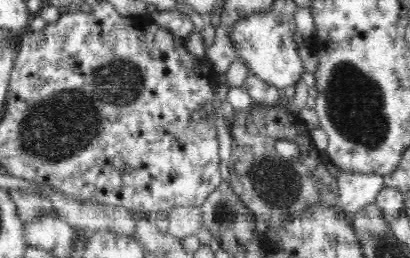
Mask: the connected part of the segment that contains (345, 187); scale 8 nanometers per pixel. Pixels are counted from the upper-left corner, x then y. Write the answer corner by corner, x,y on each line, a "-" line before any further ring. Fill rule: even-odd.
347,170
335,177
338,184
338,206
349,216
362,207
375,203
378,193
385,187
384,176
376,173
354,173

